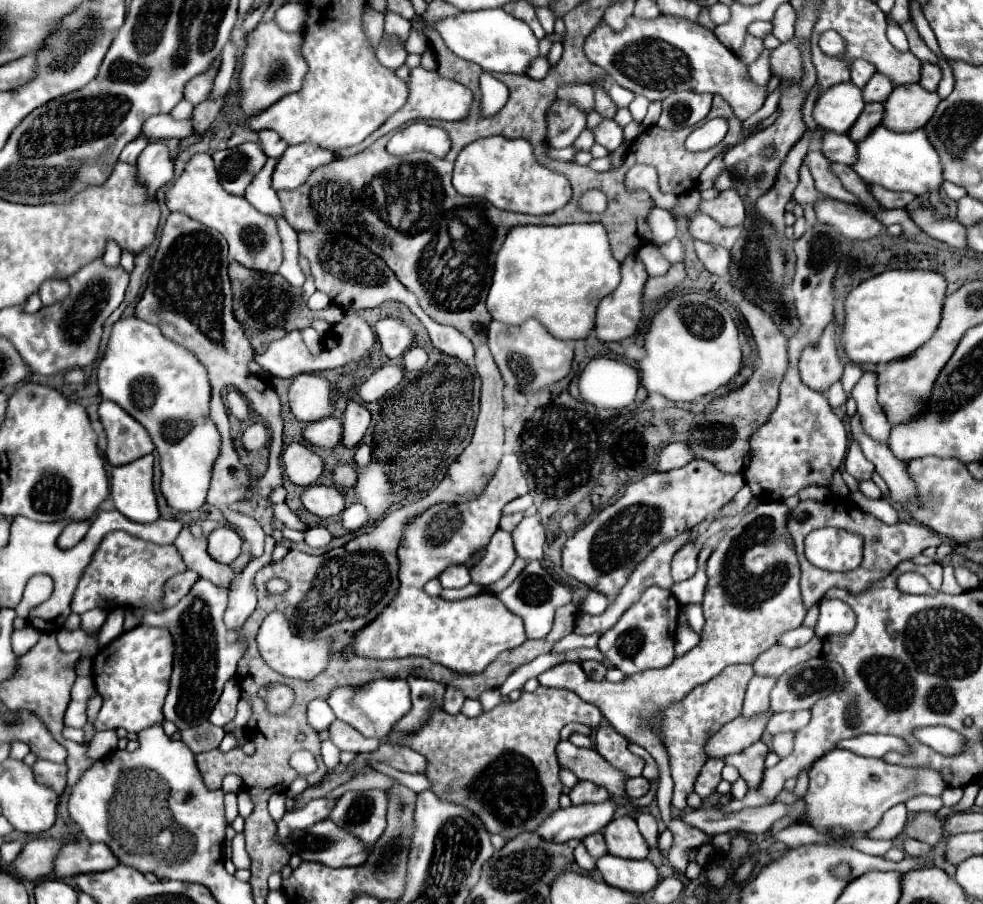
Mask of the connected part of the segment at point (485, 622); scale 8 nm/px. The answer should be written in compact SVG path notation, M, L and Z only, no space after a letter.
M504 455L480 497L452 505L436 503L408 519L398 547L400 589L392 603L352 637L354 655L370 659L416 655L444 665L450 671L472 675L484 671L502 651L522 645L526 641L522 619L510 613L496 595L478 593L464 601L444 601L442 597L428 597L422 587L430 579L440 577L450 565L470 565L472 557L484 549L496 533L504 505L526 493L528 483L520 471L518 457Z

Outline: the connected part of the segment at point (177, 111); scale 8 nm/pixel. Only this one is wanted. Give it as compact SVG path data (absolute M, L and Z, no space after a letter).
M182 99L182 101L170 111L170 115L172 115L174 119L190 119L190 117L192 117L192 109L194 109L194 105L188 103L186 99Z

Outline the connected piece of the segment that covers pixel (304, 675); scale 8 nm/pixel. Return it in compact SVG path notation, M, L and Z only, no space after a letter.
M274 611L270 613L258 635L256 635L256 643L258 643L258 651L262 655L262 659L280 675L286 677L298 677L298 679L314 679L326 665L328 659L332 655L330 649L330 641L328 639L320 639L320 641L310 641L310 639L302 639L288 623L288 619L284 617L284 613Z

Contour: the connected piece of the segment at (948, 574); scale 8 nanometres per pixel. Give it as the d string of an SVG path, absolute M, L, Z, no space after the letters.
M944 565L944 583L942 583L942 591L944 593L952 593L952 595L958 595L962 593L964 589L956 583L954 579L954 569L950 565Z

